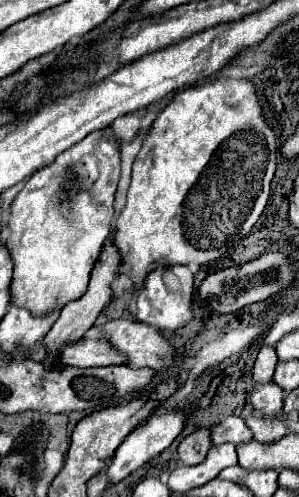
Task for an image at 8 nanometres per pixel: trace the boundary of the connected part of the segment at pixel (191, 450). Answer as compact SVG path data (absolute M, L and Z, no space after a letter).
M197 429L195 433L191 433L189 437L185 437L179 447L179 461L183 465L197 465L205 459L207 451L211 447L211 439L209 439L209 429Z

